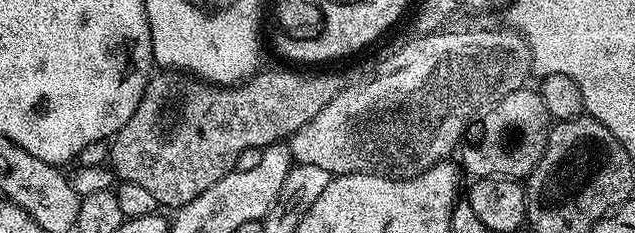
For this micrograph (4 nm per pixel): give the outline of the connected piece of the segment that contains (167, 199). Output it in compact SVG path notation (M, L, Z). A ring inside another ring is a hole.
M266 69L260 70L250 79L238 85L210 85L183 73L159 74L147 80L147 88L133 117L129 117L129 121L125 121L125 125L110 140L109 166L122 182L143 186L155 198L156 204L160 208L171 207L170 209L189 205L189 201L193 201L193 197L201 197L201 193L205 193L205 189L209 189L209 185L217 185L217 181L221 181L221 177L225 177L230 171L235 170L237 157L241 157L241 153L245 149L264 148L271 143L290 140L295 131L301 129L301 125L313 121L313 117L317 117L317 113L321 113L321 109L325 109L325 105L329 105L329 101L333 101L333 97L337 97L349 85L349 79L343 75L302 75L299 71L266 71Z

